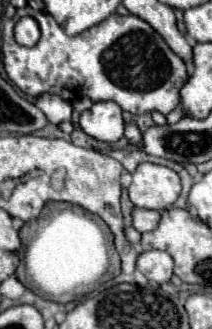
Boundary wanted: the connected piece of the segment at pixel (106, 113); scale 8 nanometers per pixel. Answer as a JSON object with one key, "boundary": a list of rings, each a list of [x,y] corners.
{"boundary":[[[112,101],[94,103],[92,109],[80,113],[82,131],[98,141],[116,143],[124,137],[124,125],[126,123],[122,117],[122,109]]]}

